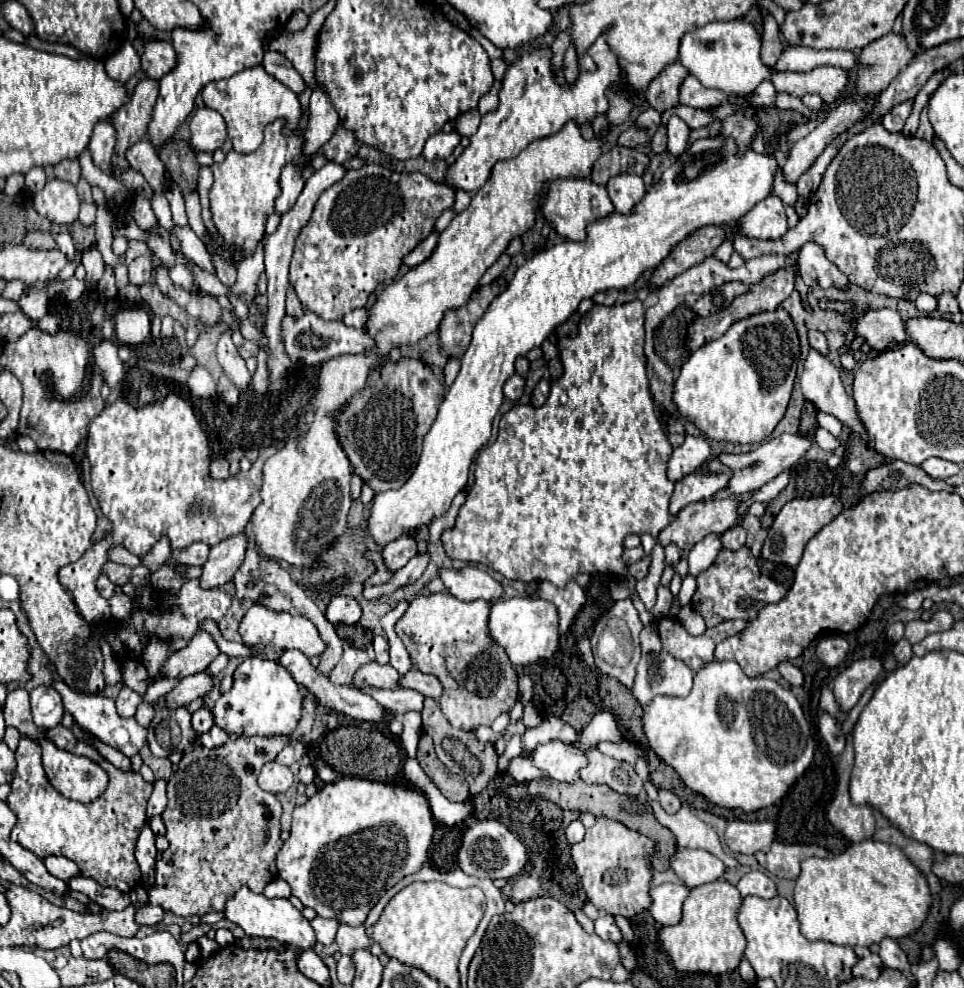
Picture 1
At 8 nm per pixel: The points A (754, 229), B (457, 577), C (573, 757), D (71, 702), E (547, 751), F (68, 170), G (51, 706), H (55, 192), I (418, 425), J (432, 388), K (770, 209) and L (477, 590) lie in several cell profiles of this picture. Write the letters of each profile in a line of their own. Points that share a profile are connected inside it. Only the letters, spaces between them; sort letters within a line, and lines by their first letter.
A K
B L
C E
D
F
G
H
I J

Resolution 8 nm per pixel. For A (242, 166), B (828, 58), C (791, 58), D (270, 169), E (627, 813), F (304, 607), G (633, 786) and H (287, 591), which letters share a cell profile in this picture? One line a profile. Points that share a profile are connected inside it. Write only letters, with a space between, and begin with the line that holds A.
A D
B C
E
F H
G

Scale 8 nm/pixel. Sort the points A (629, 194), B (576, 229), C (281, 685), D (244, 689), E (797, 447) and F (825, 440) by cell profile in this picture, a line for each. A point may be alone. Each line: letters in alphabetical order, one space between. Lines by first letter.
A
B
C D
E
F

